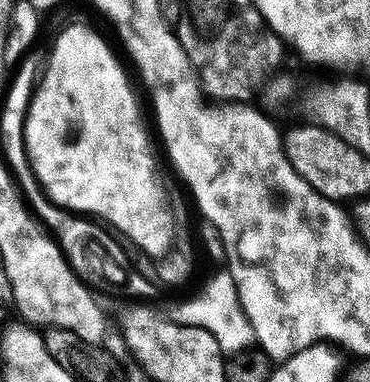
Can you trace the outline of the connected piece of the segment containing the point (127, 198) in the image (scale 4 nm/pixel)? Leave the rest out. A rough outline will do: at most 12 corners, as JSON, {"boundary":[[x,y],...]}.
{"boundary":[[87,24],[23,127],[54,204],[147,256],[175,243],[139,100]]}

